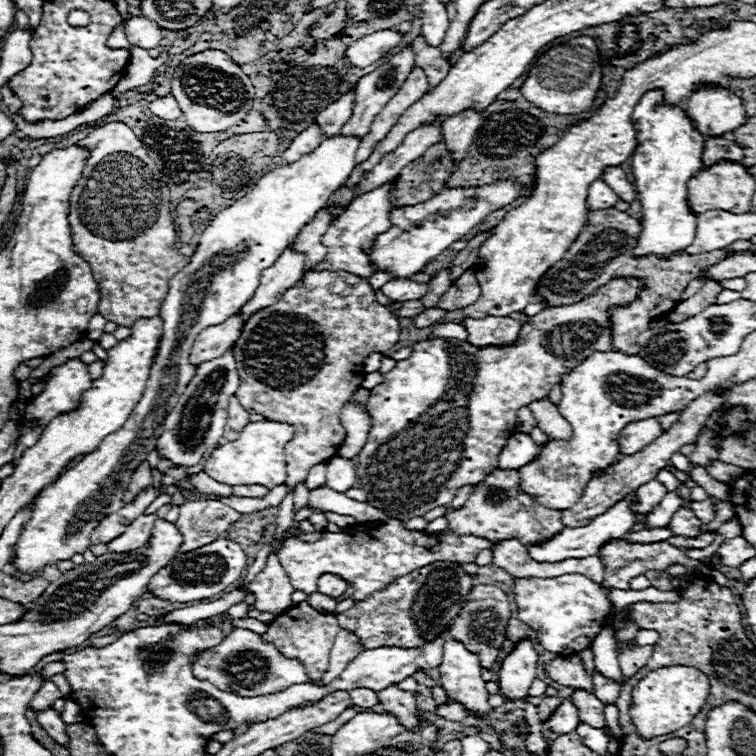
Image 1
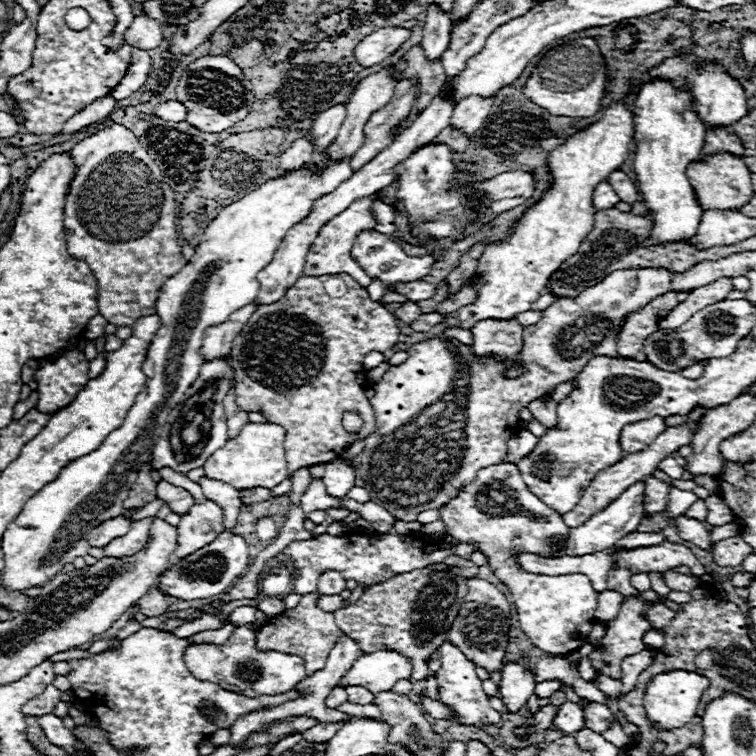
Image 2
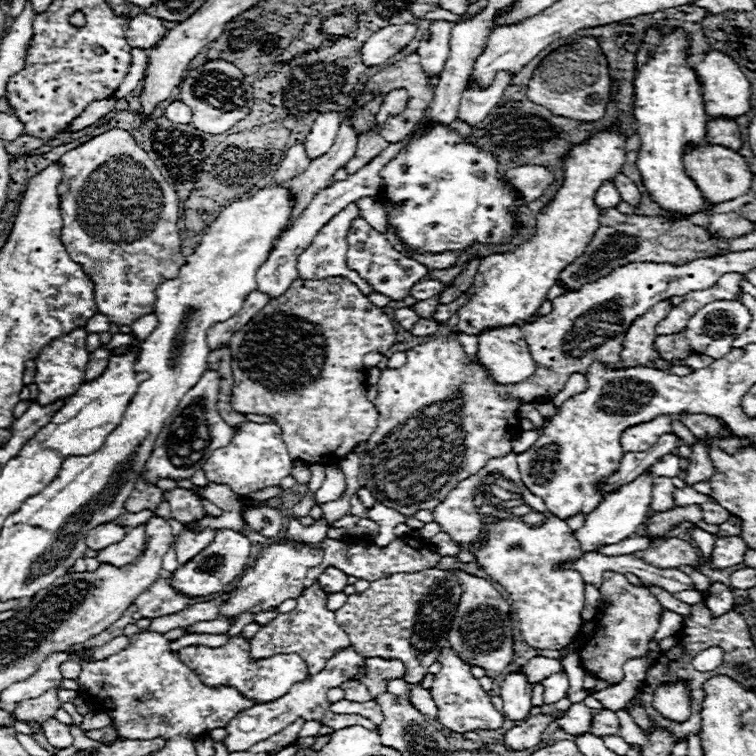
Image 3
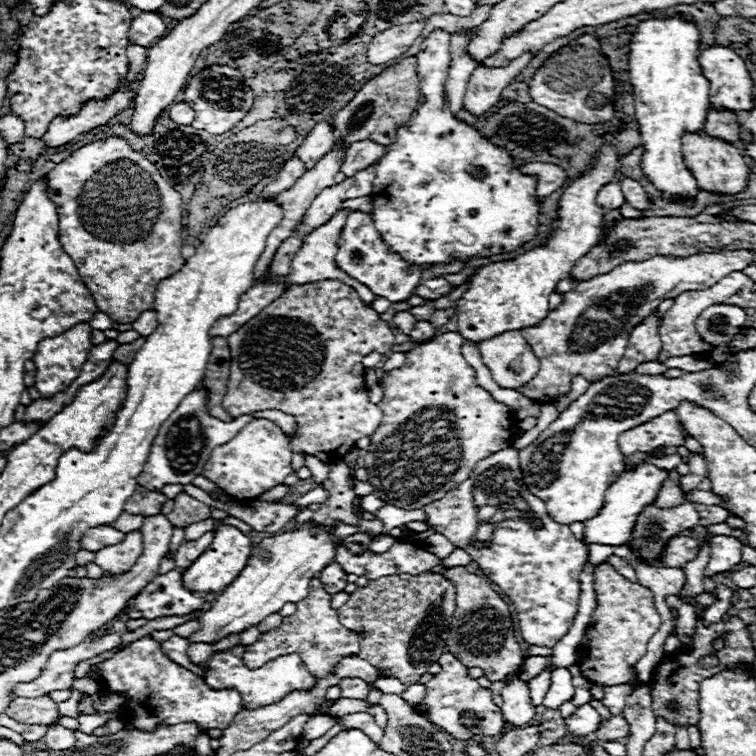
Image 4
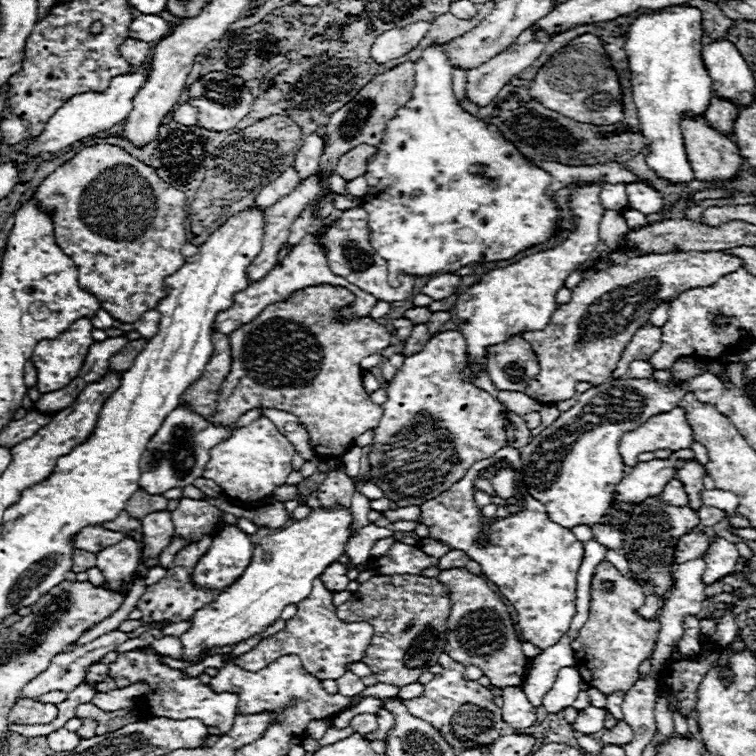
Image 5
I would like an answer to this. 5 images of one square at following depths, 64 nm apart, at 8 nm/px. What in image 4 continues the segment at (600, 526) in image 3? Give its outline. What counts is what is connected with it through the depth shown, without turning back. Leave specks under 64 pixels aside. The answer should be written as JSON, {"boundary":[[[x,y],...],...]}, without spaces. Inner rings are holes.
{"boundary":[[[644,464],[634,472],[622,474],[622,478],[618,478],[618,482],[614,482],[614,486],[610,486],[610,490],[606,490],[606,506],[602,506],[602,512],[598,512],[594,518],[590,518],[590,522],[584,522],[584,526],[586,526],[584,544],[586,546],[590,546],[590,544],[606,544],[606,546],[626,544],[630,540],[638,514],[648,504],[654,502],[656,492],[660,490],[662,482],[668,476],[670,476],[668,472],[658,470],[654,464]]]}

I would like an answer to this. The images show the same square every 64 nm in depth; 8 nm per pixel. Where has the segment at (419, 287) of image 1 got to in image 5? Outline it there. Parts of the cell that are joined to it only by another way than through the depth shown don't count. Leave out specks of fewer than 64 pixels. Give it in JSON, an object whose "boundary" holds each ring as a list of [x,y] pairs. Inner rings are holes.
{"boundary":[[[448,274],[432,276],[432,278],[428,278],[426,286],[420,292],[430,296],[432,300],[442,300],[442,298],[448,298],[450,294],[454,294],[454,290],[458,288],[458,282],[460,282],[460,276],[448,276]]]}

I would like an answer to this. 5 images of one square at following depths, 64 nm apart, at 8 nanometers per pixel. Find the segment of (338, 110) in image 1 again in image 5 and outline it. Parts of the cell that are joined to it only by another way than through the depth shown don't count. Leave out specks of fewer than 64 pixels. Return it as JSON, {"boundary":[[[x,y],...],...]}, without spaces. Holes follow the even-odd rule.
{"boundary":[[[310,134],[304,144],[300,146],[300,150],[296,152],[296,160],[294,160],[294,166],[300,174],[300,180],[308,178],[312,172],[318,170],[318,162],[320,162],[320,156],[324,152],[324,134]]]}

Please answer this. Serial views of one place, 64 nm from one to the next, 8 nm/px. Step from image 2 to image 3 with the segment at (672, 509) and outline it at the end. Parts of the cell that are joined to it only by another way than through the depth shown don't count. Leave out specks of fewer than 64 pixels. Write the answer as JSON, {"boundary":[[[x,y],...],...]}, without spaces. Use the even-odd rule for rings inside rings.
{"boundary":[[[684,488],[684,490],[674,490],[674,506],[688,506],[688,504],[704,504],[708,500],[708,496],[692,490],[692,488]]]}

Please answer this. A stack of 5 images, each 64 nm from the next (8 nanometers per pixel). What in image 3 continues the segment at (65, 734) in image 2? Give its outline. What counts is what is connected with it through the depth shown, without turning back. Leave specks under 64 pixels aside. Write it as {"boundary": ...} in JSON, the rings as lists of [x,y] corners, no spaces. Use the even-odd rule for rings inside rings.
{"boundary":[[[48,718],[48,720],[42,722],[40,726],[42,726],[42,732],[44,732],[46,740],[48,740],[54,748],[66,748],[66,746],[72,746],[74,738],[72,738],[68,726],[64,726],[62,722],[58,722],[56,718]]]}

